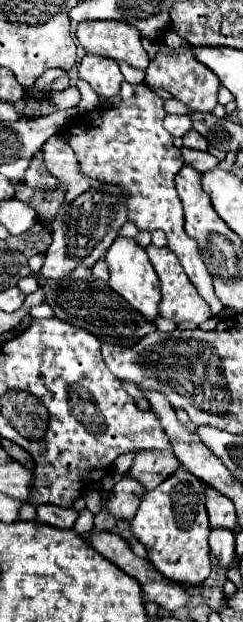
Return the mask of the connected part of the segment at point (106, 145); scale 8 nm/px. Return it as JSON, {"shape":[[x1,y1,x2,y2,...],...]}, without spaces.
{"shape":[[121,84,121,104,117,108,97,108,89,114,79,114,71,126,65,130,69,146,75,150,81,162,81,172,119,184,129,196,129,220,137,224,139,230,165,230,167,246,177,254,185,274,209,304,213,316,223,310,223,304,215,296,213,278,201,258,197,242,191,240,183,230,183,206,175,192,173,178,183,166,181,152,173,146,173,136,163,128,165,108,163,98,157,96,145,84]]}

